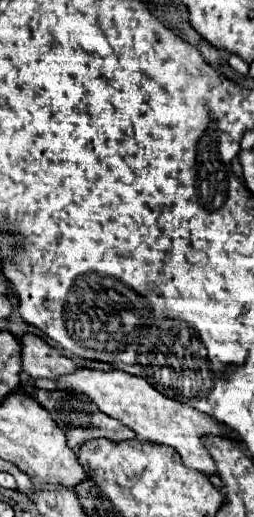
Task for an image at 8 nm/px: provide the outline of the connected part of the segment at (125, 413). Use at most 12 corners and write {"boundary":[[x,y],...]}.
{"boundary":[[80,368],[58,382],[100,412],[164,444],[184,466],[216,474],[200,438],[216,418],[162,396],[122,370]]}

